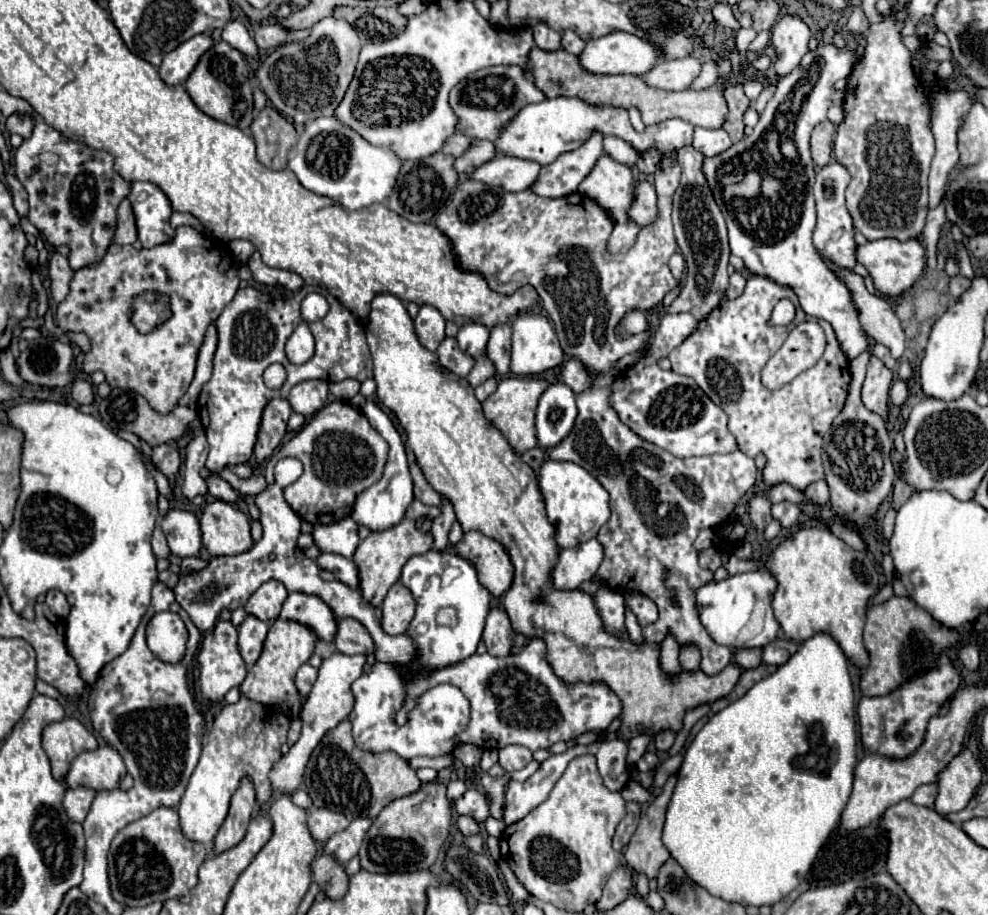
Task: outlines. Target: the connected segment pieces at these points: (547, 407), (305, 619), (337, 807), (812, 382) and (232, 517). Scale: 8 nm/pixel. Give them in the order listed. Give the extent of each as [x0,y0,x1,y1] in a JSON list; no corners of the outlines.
[[536,383,578,449],[280,593,338,643],[304,719,420,821],[668,275,850,491],[200,501,254,557]]

